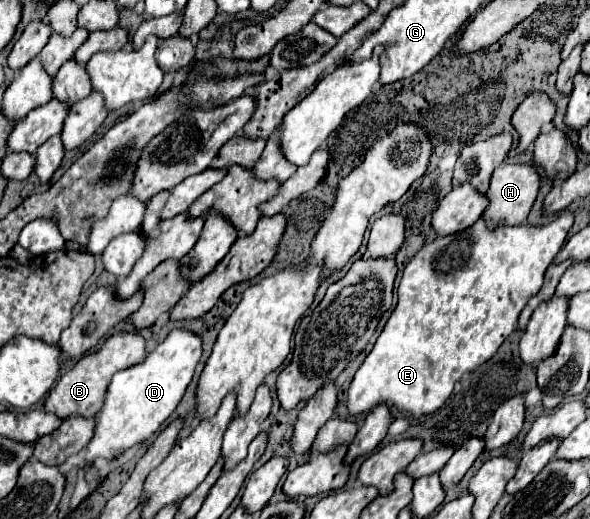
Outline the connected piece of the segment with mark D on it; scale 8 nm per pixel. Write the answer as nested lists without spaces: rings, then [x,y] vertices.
[[[178,327],[172,329],[168,337],[152,353],[146,355],[142,363],[116,373],[106,393],[104,407],[96,415],[96,431],[92,441],[88,443],[88,463],[92,463],[96,457],[118,457],[132,445],[150,439],[178,407],[188,383],[192,381],[200,357],[200,335],[186,327]]]

